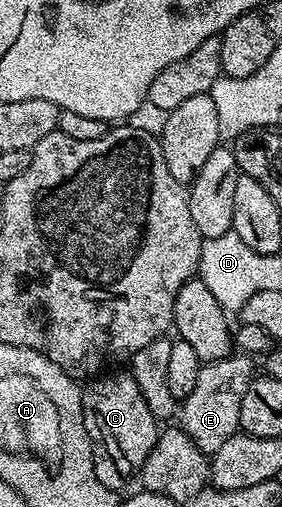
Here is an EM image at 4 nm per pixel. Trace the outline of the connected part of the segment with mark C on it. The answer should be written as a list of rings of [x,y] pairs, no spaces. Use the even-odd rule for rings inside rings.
[[[105,375],[91,378],[82,392],[86,432],[96,444],[101,458],[102,455],[106,458],[107,465],[116,474],[137,476],[156,445],[160,423],[154,418],[152,409],[148,409],[148,401],[144,401],[144,393],[140,393],[140,385],[136,385],[133,375]]]

